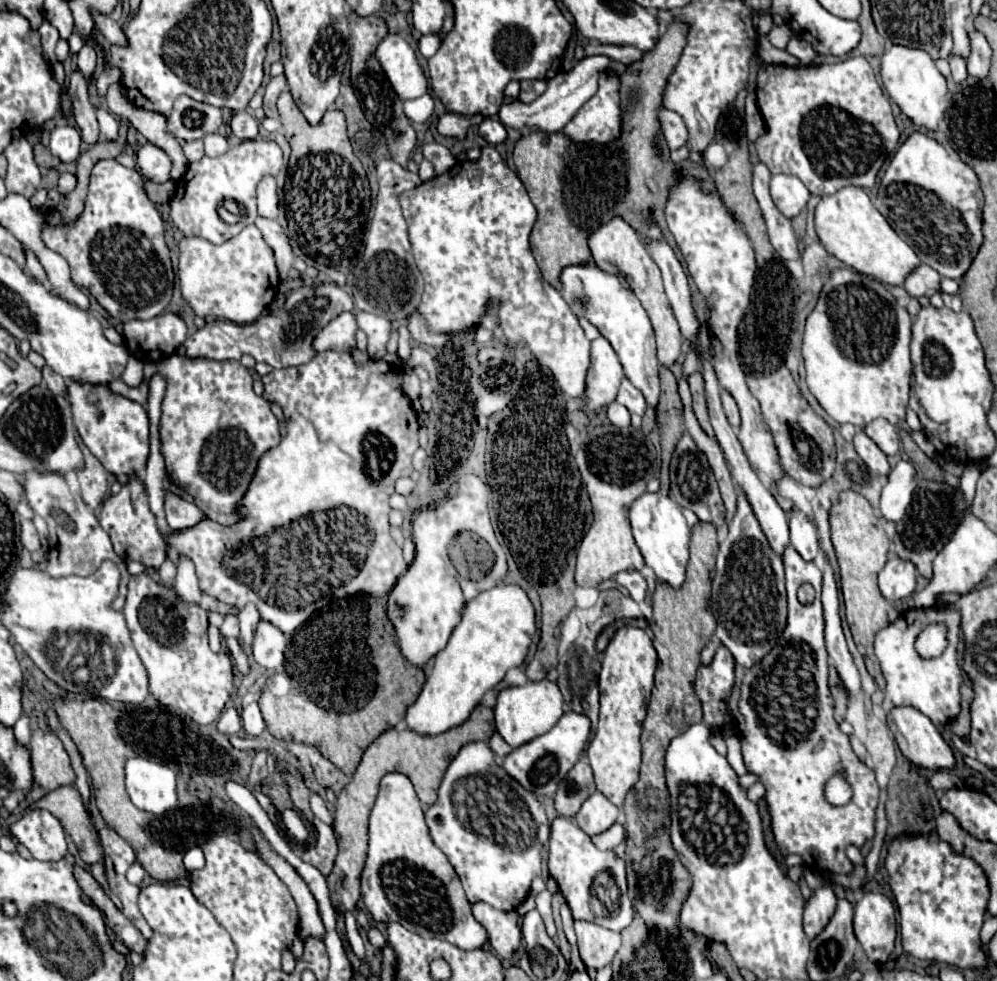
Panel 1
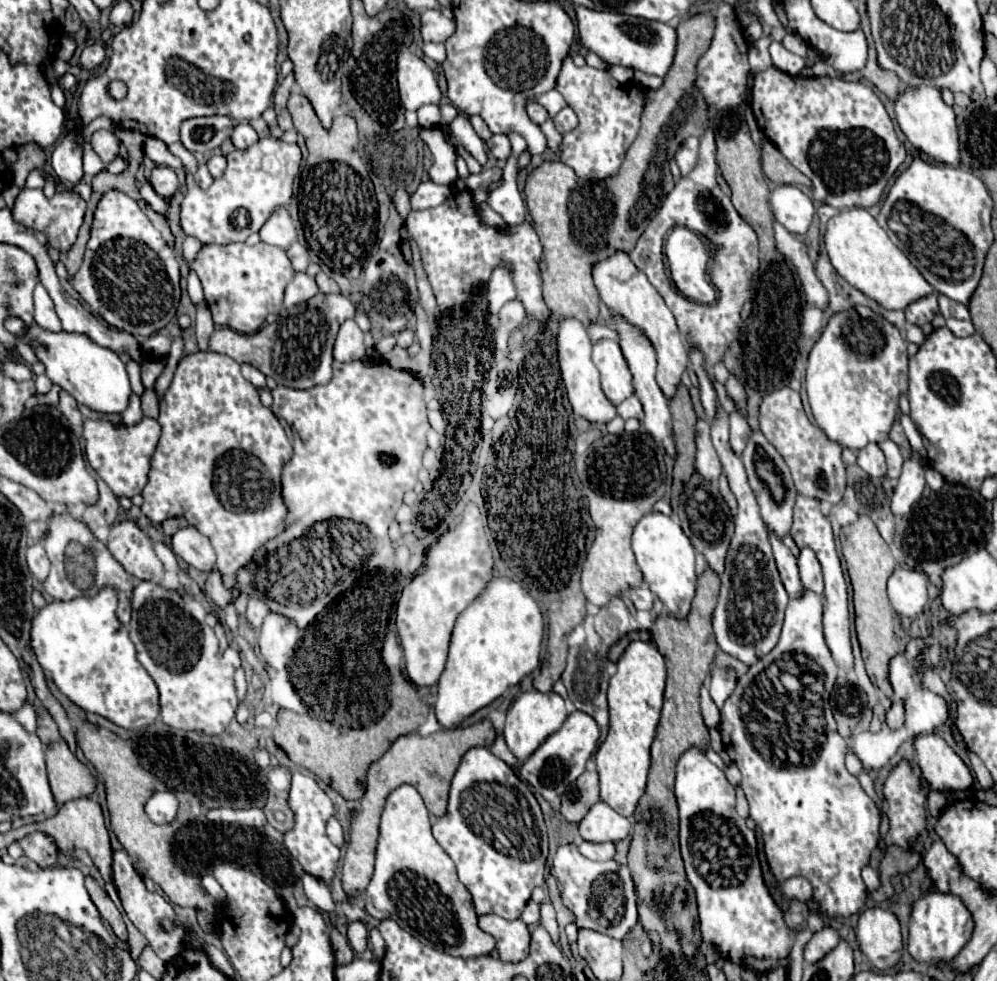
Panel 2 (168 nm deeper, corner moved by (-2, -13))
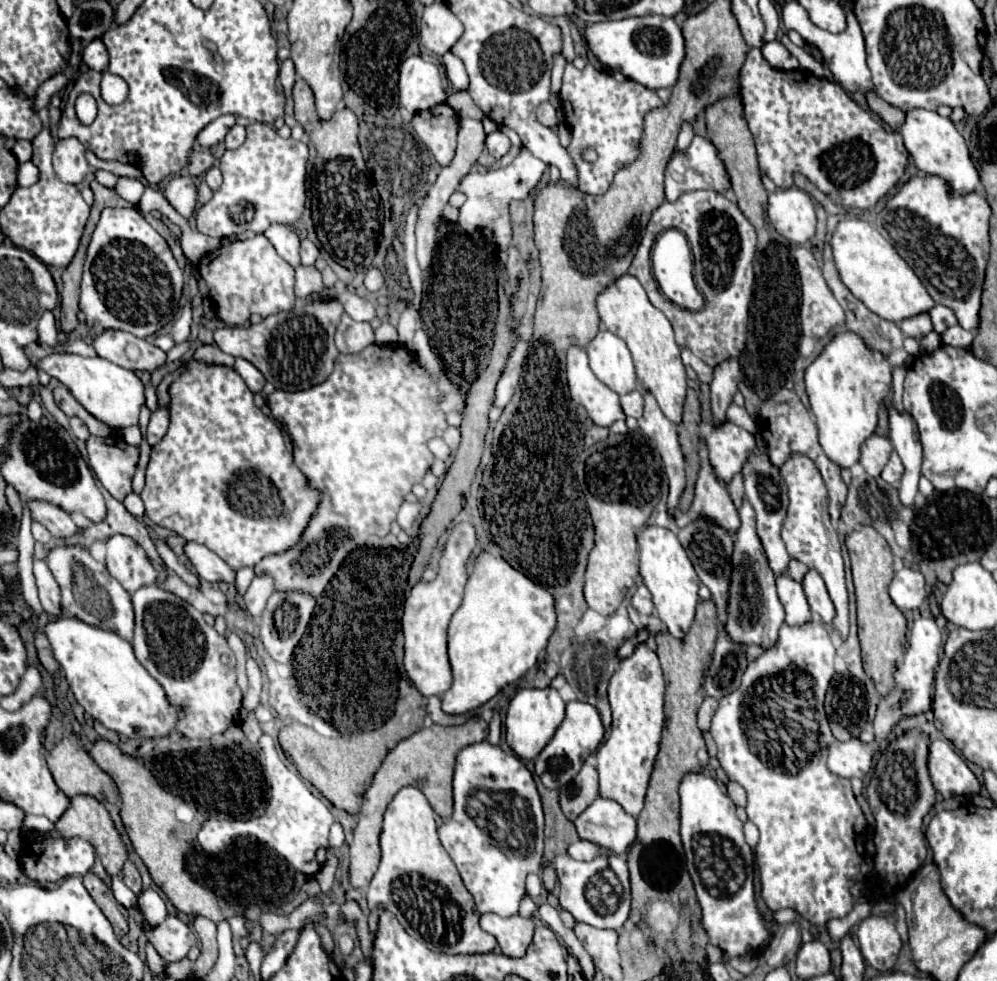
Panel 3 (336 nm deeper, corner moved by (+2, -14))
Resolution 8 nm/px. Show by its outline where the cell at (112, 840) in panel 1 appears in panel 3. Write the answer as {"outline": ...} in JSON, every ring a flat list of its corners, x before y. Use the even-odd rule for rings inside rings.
{"outline":[[171,914,157,926,149,926,147,922,143,922,143,928,147,940,155,946,165,962,185,958,189,948,195,944,195,934,191,932,191,928]]}

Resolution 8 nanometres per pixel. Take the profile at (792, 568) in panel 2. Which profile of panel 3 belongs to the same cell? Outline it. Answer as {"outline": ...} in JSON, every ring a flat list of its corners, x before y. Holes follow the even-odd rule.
{"outline":[[789,574,777,576,777,594,787,612,787,624,805,624,805,620,811,620,811,610,803,586]]}

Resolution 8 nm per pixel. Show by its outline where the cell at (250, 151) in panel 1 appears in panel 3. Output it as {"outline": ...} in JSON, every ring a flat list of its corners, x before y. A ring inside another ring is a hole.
{"outline":[[249,124,247,140,237,150,227,150,219,160,219,168,223,172,223,184,213,192,213,198,195,210,195,228,201,234,223,238,233,236,245,230,263,232,269,224,295,224,301,218,305,208,305,164,307,164,307,144,297,142,293,138,279,138,273,126,269,124],[249,202,255,208,255,216,251,222,237,224,231,218,231,208]]}

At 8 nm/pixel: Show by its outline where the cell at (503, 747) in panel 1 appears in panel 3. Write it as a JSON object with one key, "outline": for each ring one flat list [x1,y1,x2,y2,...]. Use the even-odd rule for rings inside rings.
{"outline":[[495,712,495,714,493,714,493,720,491,720,491,724,489,724,487,742,493,744,493,746,499,746,499,740,501,740,501,720,499,720,499,714]]}

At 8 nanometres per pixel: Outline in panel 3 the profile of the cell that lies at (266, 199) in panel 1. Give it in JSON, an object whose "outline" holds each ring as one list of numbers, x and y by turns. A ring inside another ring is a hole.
{"outline":[[271,224,263,236,273,244,277,254,291,266,299,266,299,236,287,224]]}

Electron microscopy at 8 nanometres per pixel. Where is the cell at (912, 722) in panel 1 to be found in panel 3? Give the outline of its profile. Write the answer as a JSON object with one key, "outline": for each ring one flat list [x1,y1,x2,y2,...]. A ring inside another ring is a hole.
{"outline":[[931,740,927,766,931,782,943,798,977,794,981,790,975,774,967,768,963,758,947,740]]}

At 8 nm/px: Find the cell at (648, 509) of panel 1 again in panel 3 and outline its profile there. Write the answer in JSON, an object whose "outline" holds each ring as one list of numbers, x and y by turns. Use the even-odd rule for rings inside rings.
{"outline":[[649,524,637,532,637,546,639,546,639,574,653,596,653,604,659,618,675,638,685,636,685,632,693,622,695,606,699,602,697,594,699,578,693,570,691,560,687,558,685,548,681,546,673,530,655,524]]}

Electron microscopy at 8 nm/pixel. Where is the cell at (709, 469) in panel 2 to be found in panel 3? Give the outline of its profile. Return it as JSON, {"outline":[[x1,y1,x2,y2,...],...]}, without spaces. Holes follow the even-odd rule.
{"outline":[[701,436,699,458,701,458,701,470,695,484,695,500,691,504,689,518,693,520,693,516,709,516,711,520,717,520,717,524,721,524,723,528,737,530,739,528,737,510,725,490,725,484,721,484,719,478,715,476,703,436]]}

